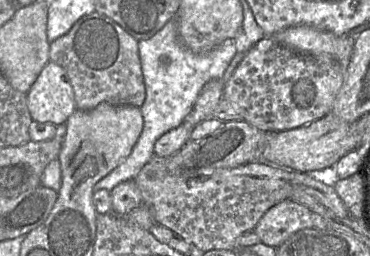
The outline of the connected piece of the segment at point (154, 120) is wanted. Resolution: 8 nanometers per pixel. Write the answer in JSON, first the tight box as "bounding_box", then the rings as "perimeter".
{"bounding_box":[94,16,237,191],"perimeter":[[[176,16],[152,37],[138,41],[138,48],[145,83],[145,100],[140,107],[143,129],[129,156],[99,180],[94,185],[94,191],[110,191],[121,182],[134,179],[154,158],[154,145],[157,139],[185,121],[203,87],[212,79],[222,78],[237,53],[235,38],[227,39],[206,53],[192,52],[180,39]]]}

